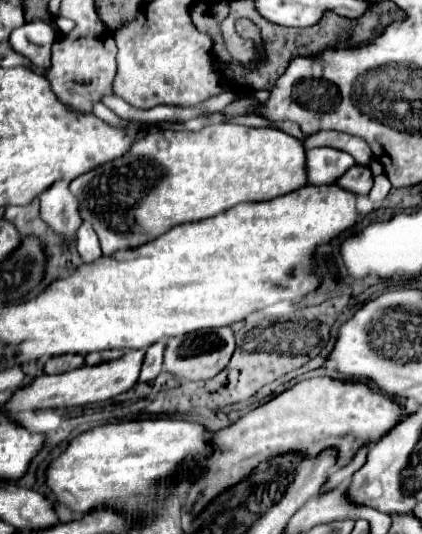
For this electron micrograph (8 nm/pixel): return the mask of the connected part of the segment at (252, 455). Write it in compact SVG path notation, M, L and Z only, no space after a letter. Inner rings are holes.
M329 377L301 381L285 393L273 397L269 403L249 411L237 423L213 433L213 453L205 471L197 477L203 481L203 499L215 497L223 489L235 485L239 477L247 475L259 461L271 459L275 453L301 451L303 455L315 455L327 447L339 449L337 467L351 461L355 451L365 443L375 443L387 433L405 411L383 393L371 391L363 383L337 381ZM375 417L375 419L373 419Z

